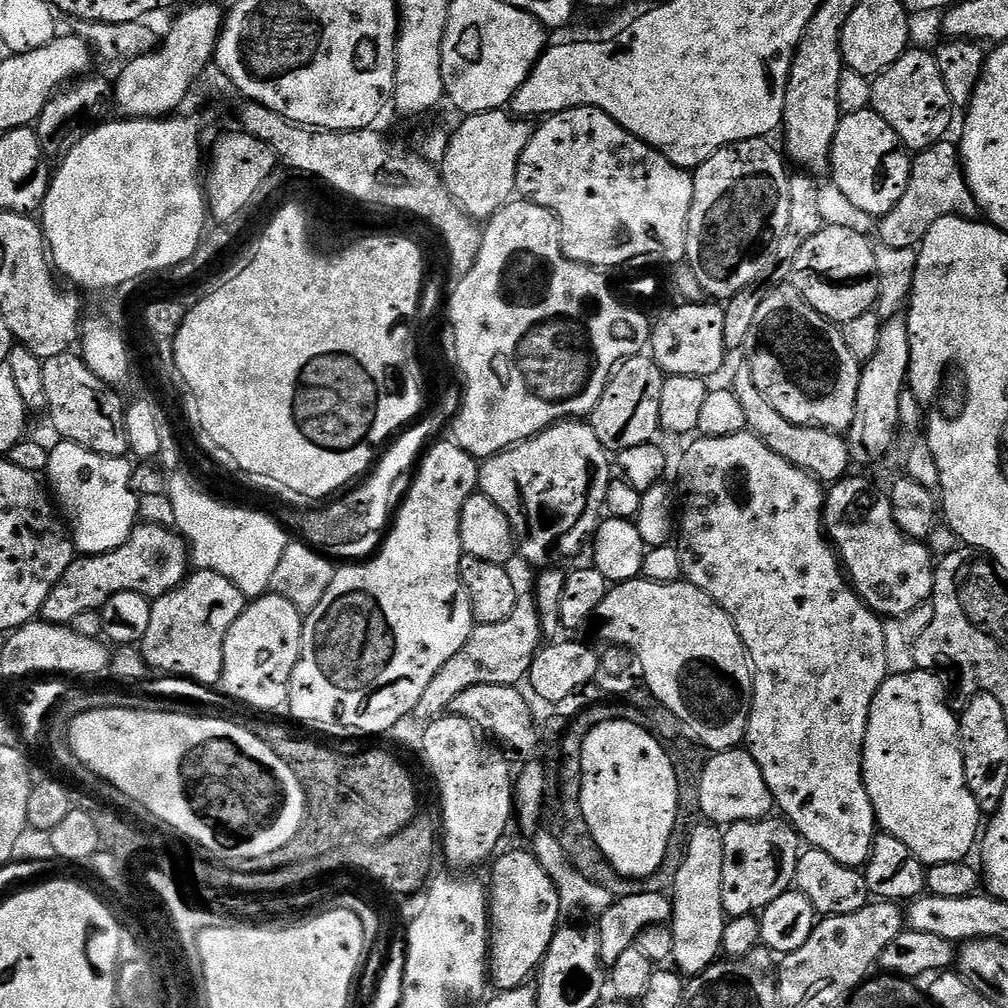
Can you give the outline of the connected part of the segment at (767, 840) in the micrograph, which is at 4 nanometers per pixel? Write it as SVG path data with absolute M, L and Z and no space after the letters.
M772 819L747 820L723 829L722 906L725 917L759 914L774 898L793 887L802 851L800 833L787 819Z

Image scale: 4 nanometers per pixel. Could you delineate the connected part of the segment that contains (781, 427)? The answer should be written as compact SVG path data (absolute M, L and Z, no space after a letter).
M744 362L736 372L734 391L738 402L742 402L742 410L746 410L746 422L752 435L758 437L774 454L786 458L794 466L804 472L810 472L817 480L831 486L838 480L849 475L848 467L853 467L854 461L848 441L839 432L831 432L828 428L815 428L809 424L795 424L790 418L782 418L770 402L766 402L766 394L754 386L754 374L750 374L750 366Z

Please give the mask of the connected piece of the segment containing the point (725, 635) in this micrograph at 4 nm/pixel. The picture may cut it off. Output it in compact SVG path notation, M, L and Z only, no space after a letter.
M643 578L627 580L621 584L612 584L609 587L606 598L602 598L602 606L598 606L596 616L598 620L604 623L604 636L608 639L606 641L611 642L613 645L623 646L644 666L646 669L646 683L648 682L648 688L652 691L653 698L656 699L653 701L659 707L675 714L692 731L697 740L704 743L705 749L711 750L713 753L726 752L739 749L745 743L748 719L752 709L752 662L748 659L748 651L744 648L744 643L734 626L734 622L701 588L695 588L693 584L687 582L659 584L653 580Z

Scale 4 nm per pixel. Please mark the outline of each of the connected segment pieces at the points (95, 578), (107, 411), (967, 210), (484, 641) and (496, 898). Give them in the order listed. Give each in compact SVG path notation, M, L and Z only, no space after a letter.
M137 523L130 538L126 538L118 550L73 560L54 590L50 590L42 609L43 619L51 624L68 626L74 618L78 618L78 614L103 608L116 592L133 592L149 598L173 592L189 575L190 549L179 532L168 528L160 524Z
M67 351L43 361L46 416L52 419L53 430L60 440L68 440L94 454L127 457L130 449L124 421L126 400L116 393L119 391L115 387L93 374L83 355L72 355L71 351Z
M943 140L913 157L906 194L902 194L898 206L890 210L890 214L879 217L878 240L888 247L915 249L934 222L942 217L960 215L964 219L973 219L979 212L976 199L965 182L963 167L959 162L959 147L953 141Z
M517 595L514 614L502 618L502 622L489 624L476 624L472 629L470 638L466 638L466 646L434 674L430 686L426 686L422 698L418 698L415 719L431 722L440 719L448 712L450 702L470 690L470 686L506 686L511 688L519 685L529 675L531 664L536 653L542 648L544 631L540 625L540 614L536 605L535 595Z
M531 851L508 852L498 860L491 865L490 980L499 991L505 992L521 988L537 975L562 913L558 890Z

